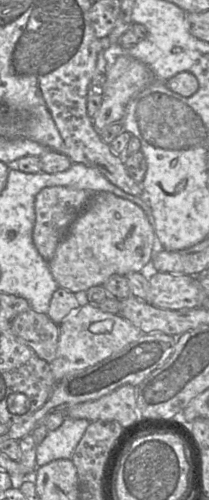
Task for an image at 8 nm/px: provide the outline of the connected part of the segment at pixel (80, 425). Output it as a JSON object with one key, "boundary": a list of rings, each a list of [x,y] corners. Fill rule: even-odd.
{"boundary":[[[65,417],[62,424],[49,431],[45,439],[37,445],[36,464],[41,467],[57,459],[71,459],[90,421]]]}

